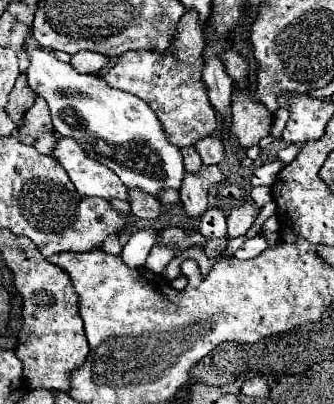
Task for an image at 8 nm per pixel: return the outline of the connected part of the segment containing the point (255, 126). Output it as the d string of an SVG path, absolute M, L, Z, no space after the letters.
M237 93L231 101L232 127L231 133L244 148L258 145L261 139L270 134L274 121L263 105L251 101L247 95Z

